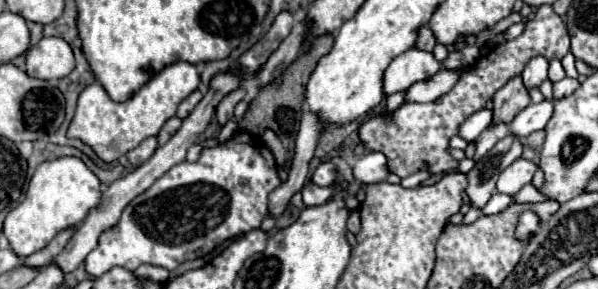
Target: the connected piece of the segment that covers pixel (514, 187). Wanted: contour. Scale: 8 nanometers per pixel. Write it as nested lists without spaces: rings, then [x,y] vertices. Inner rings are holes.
[[[516,159],[512,165],[508,165],[500,173],[500,179],[496,183],[496,191],[504,193],[504,195],[516,195],[526,183],[532,181],[536,169],[538,167],[532,161],[528,161],[528,159]]]

